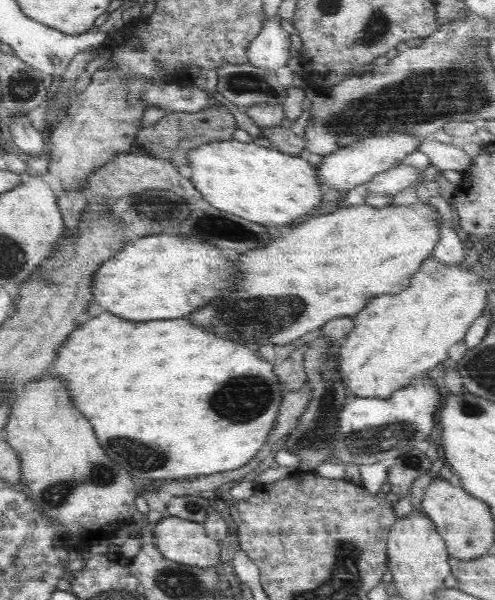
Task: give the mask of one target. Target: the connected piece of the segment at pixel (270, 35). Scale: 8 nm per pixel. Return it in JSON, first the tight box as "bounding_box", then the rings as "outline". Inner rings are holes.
{"bounding_box":[246,16,290,70],"outline":[[[278,16],[266,18],[246,51],[248,63],[260,68],[274,70],[286,65],[290,59],[290,34],[282,29]]]}

